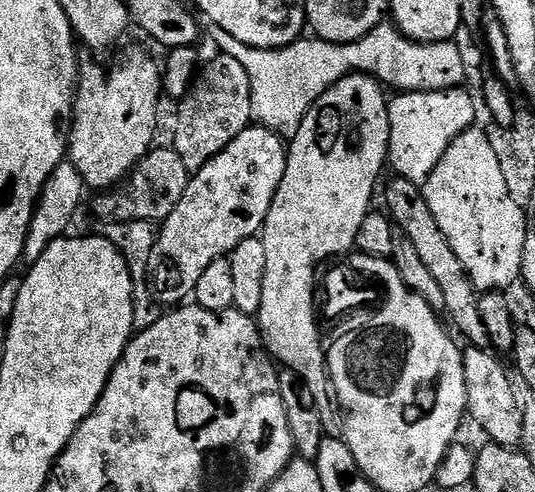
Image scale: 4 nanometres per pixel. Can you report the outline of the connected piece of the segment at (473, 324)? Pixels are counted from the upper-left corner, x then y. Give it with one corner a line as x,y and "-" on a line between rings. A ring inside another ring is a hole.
402,176
393,178
385,188
385,204
387,215
393,221
396,231
400,235
411,238
411,246
415,246
423,266
427,266
427,271
435,277
435,283
443,289
444,315
447,320
449,316
448,323
454,329
457,327
469,339
468,343
472,347
488,349
490,343
487,330
483,327
483,318
479,318
478,289
474,288
469,281
463,262
455,258
455,250
451,250
451,242
447,242
443,230
439,230
439,222
435,222
435,214
431,214
431,206
427,206
422,185

